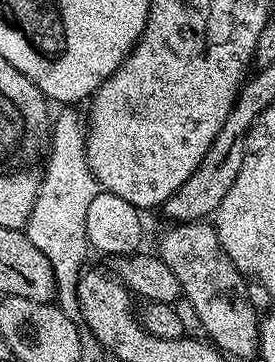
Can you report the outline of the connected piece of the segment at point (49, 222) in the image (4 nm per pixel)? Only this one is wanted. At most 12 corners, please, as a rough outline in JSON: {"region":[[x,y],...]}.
{"region":[[72,104],[51,123],[26,235],[54,269],[56,302],[80,318],[101,186]]}

